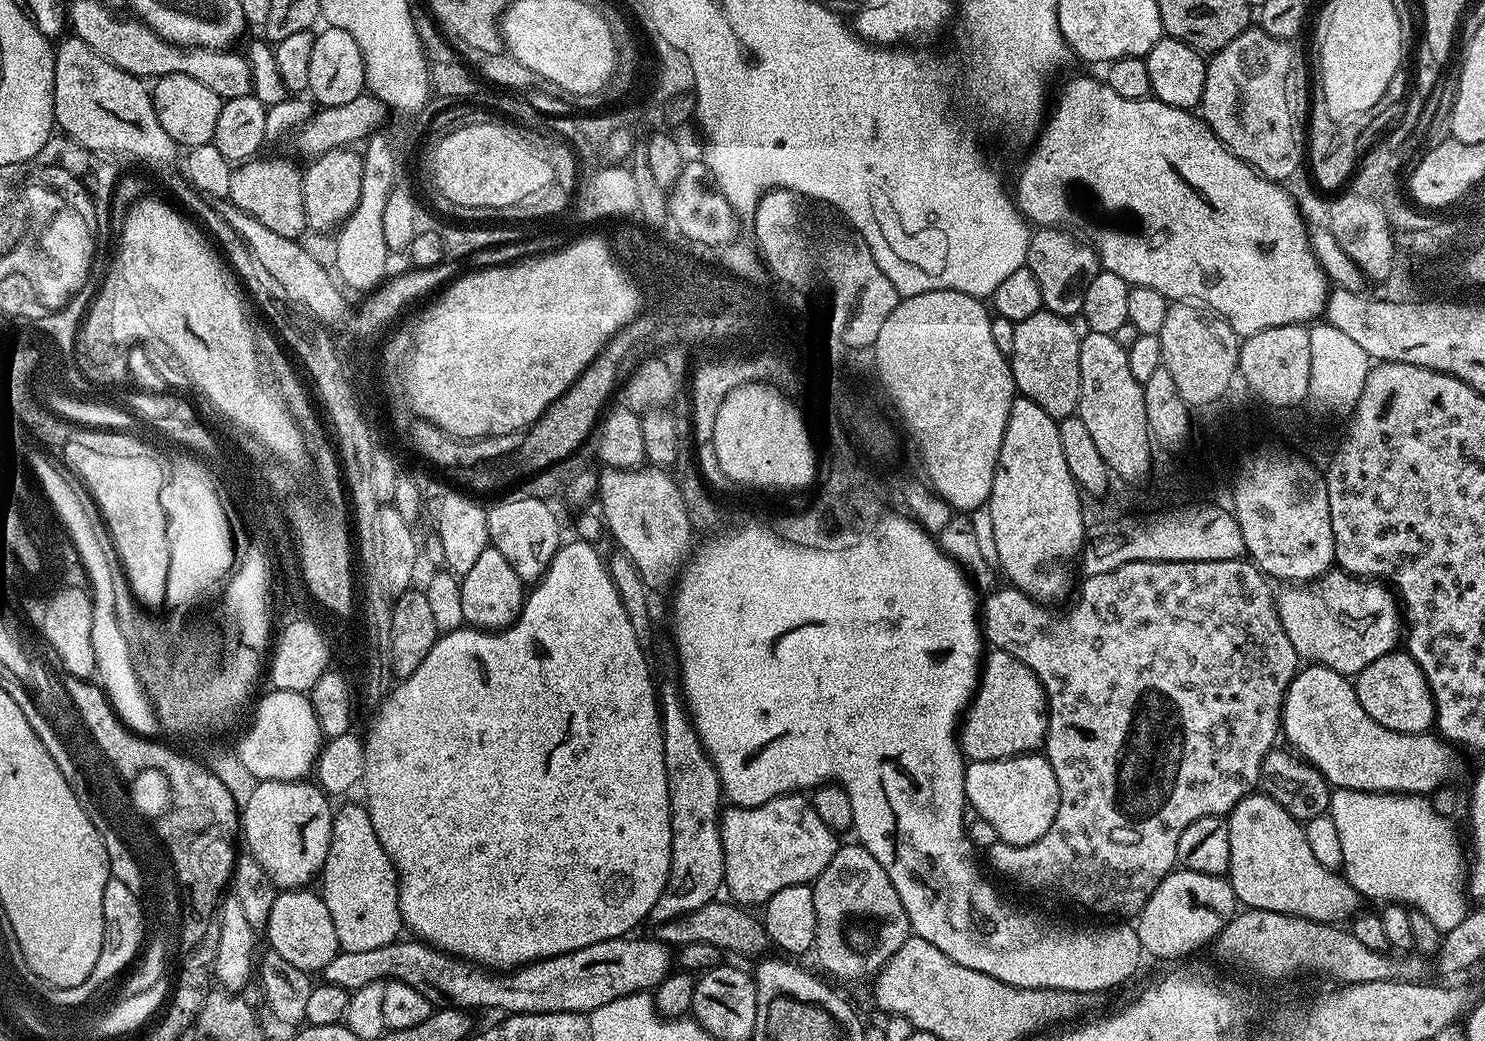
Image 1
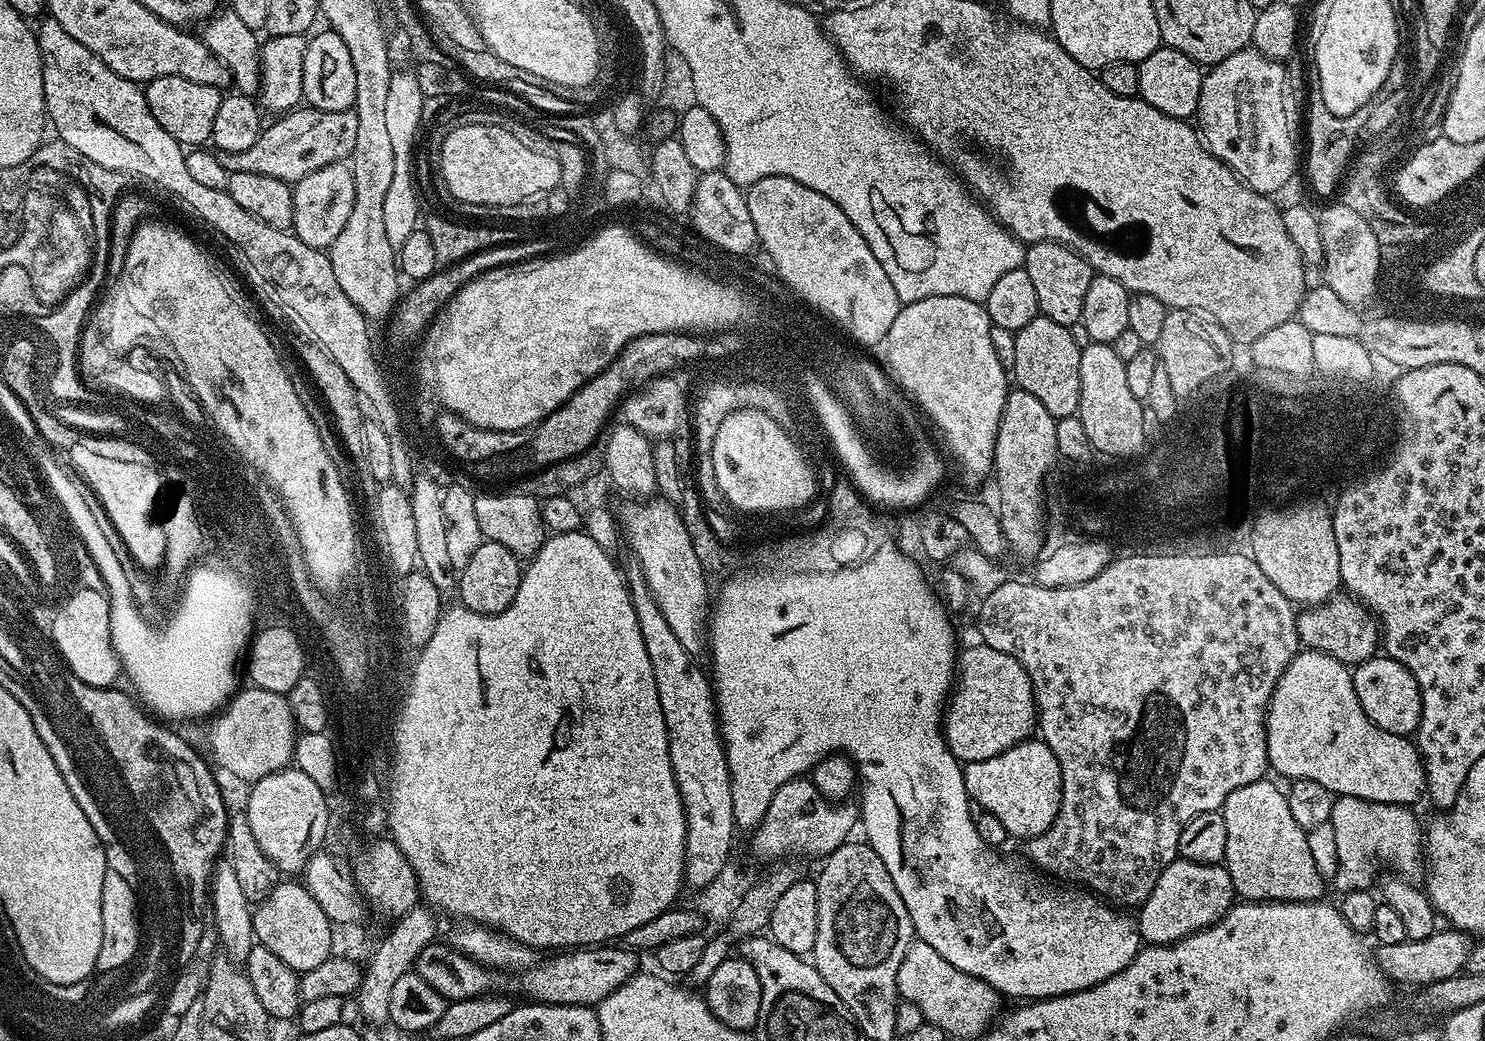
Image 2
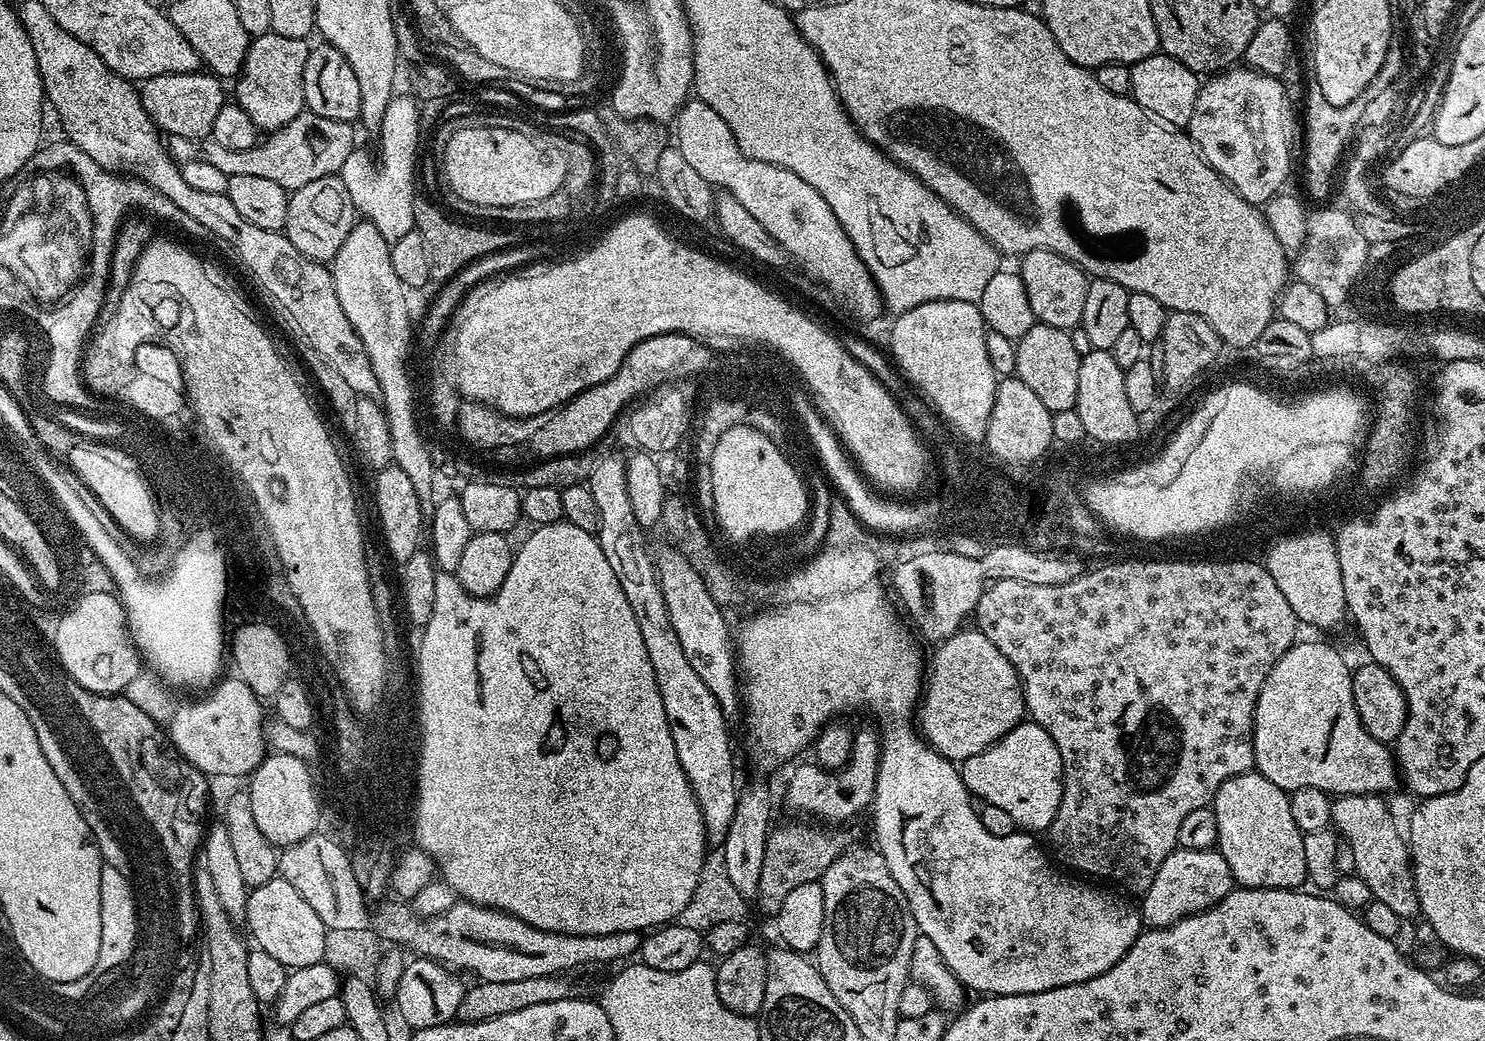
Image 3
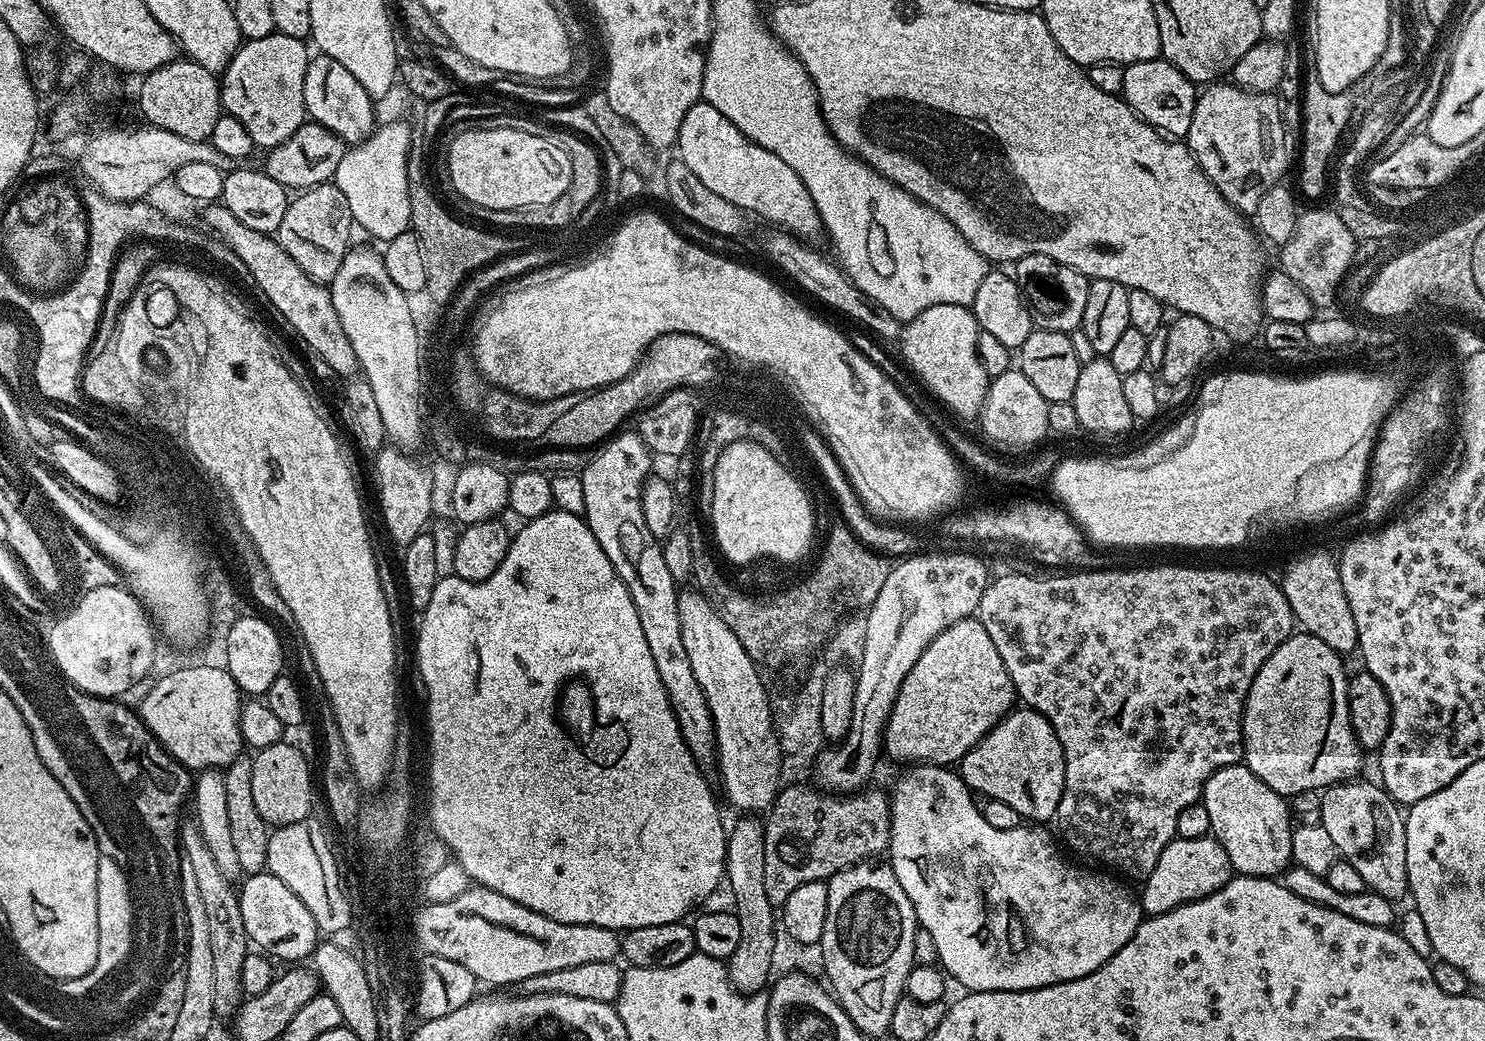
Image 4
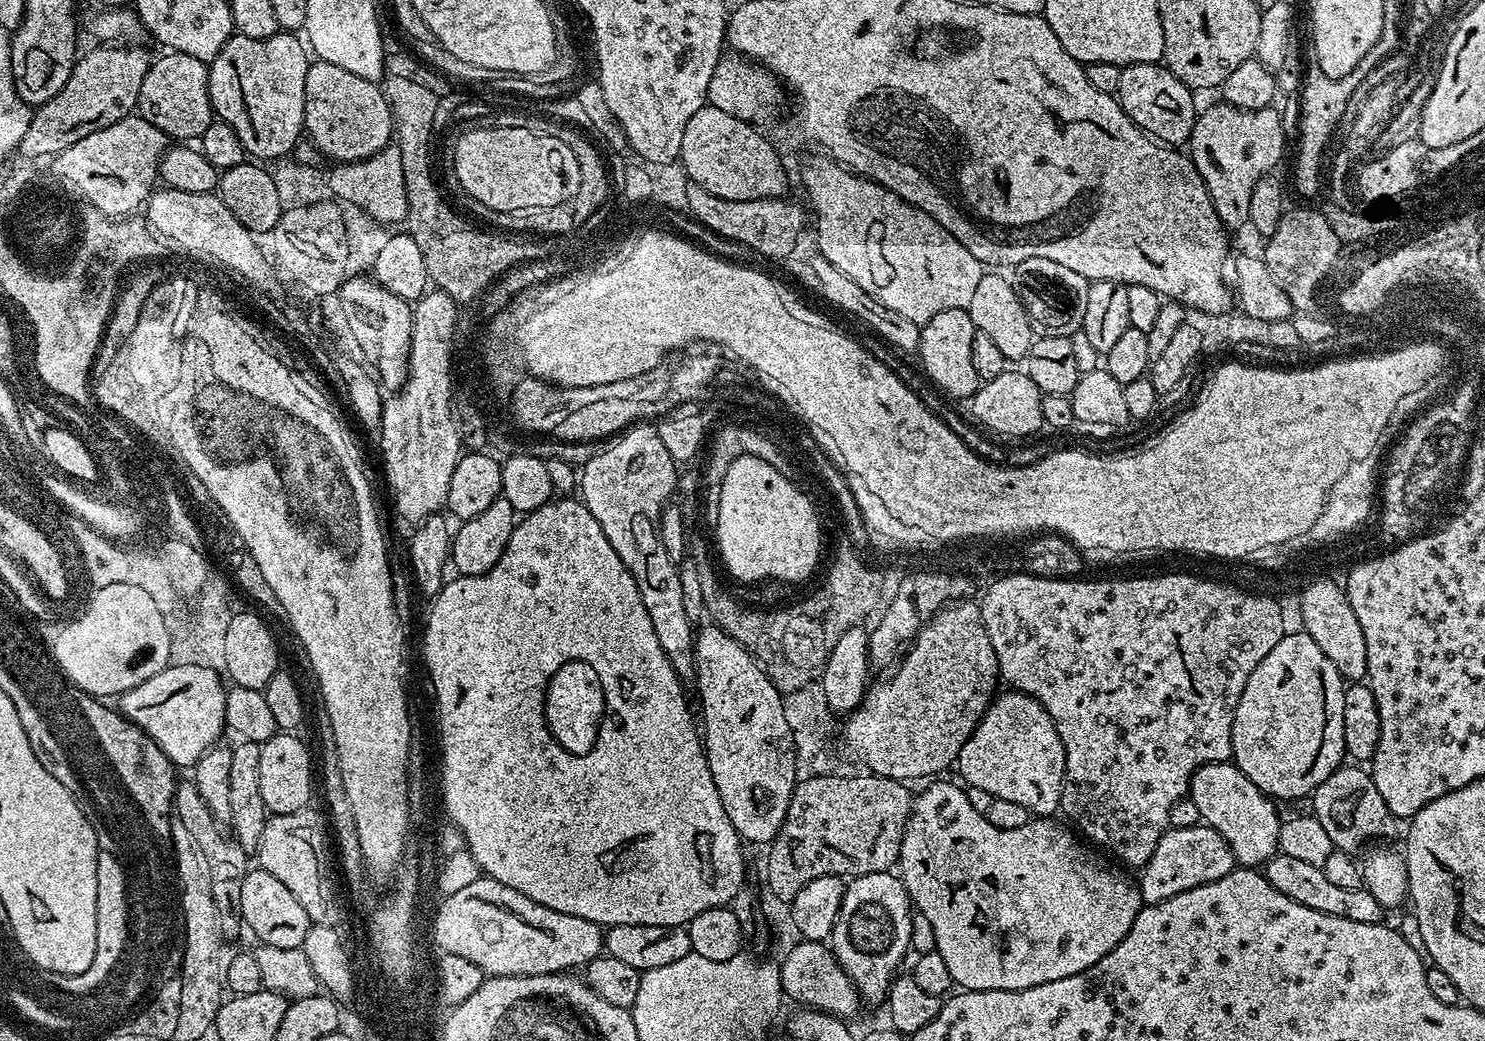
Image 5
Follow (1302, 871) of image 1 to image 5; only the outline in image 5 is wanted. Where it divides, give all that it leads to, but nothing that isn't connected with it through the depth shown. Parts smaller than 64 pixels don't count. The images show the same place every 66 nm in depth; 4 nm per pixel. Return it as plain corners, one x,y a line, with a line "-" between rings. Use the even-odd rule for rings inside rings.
1235,763
1207,764
1192,775
1190,798
1198,806
1201,821
1213,828
1230,846
1237,865
1264,866
1277,855
1282,816
1276,813
1277,801
1267,796

